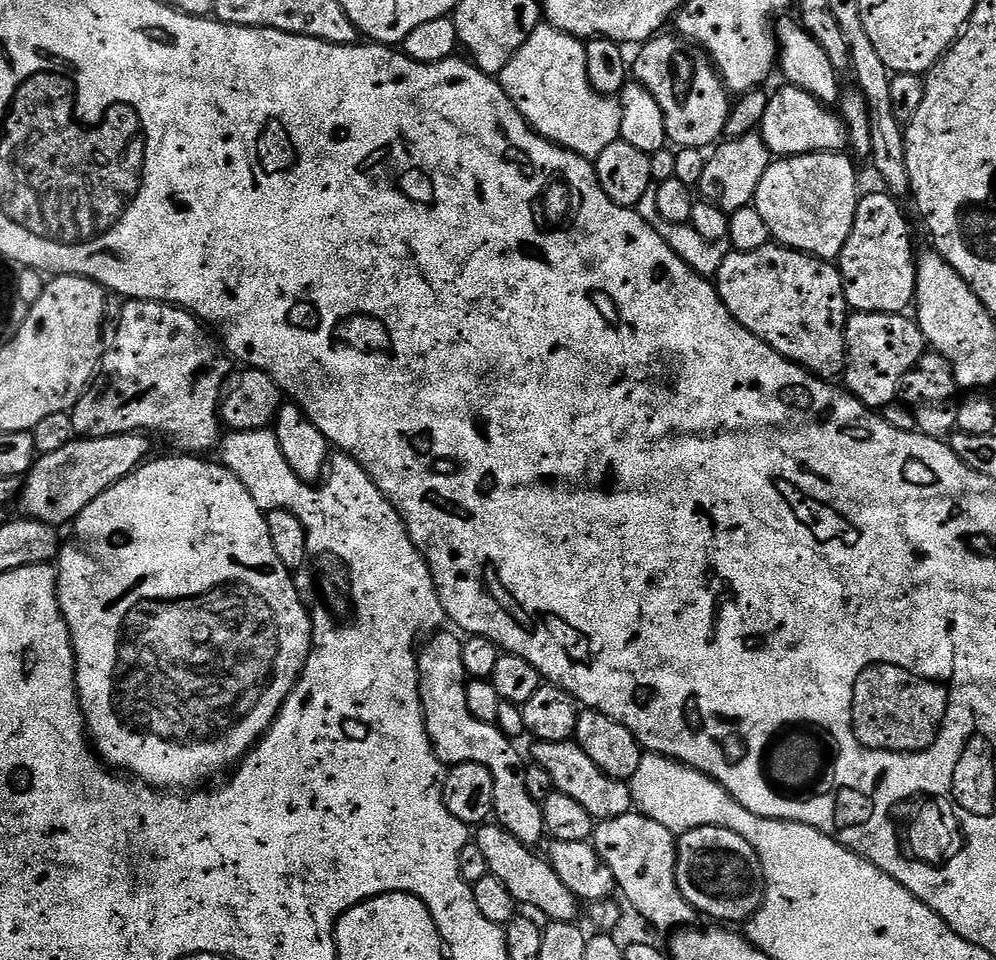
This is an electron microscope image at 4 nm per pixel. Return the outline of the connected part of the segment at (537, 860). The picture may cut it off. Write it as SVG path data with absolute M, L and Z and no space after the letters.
M488 822L477 827L474 832L474 843L482 850L486 858L489 876L498 878L514 894L517 905L528 908L537 908L547 919L552 922L572 922L577 919L576 915L582 912L581 901L575 894L562 883L556 871L543 855L540 856L529 845L524 844L514 834L510 834L499 823Z

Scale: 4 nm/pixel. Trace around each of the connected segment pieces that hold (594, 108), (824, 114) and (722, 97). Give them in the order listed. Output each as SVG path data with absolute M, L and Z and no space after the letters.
M542 22L522 42L518 54L499 74L502 90L533 132L559 148L594 158L620 139L622 110L619 99L603 96L590 86L586 74L585 41Z
M784 86L781 92L773 91L769 95L758 135L764 139L769 153L776 158L805 156L811 152L843 153L849 147L848 130L840 116L829 105L795 86Z
M679 34L668 35L653 36L637 51L641 52L636 56L636 64L634 60L631 65L631 75L642 87L650 90L650 94L654 94L654 102L658 102L666 122L666 134L677 149L711 149L724 136L730 93L724 87L715 64L701 48Z

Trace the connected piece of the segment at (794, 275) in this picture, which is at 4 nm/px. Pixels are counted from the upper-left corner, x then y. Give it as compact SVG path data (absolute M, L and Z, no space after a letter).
M770 242L762 250L729 251L714 283L732 317L778 354L822 380L832 382L843 373L848 358L844 329L850 309L835 263Z

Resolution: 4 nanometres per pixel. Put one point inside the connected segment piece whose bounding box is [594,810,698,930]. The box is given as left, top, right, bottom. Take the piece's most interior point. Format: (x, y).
(641, 853)

